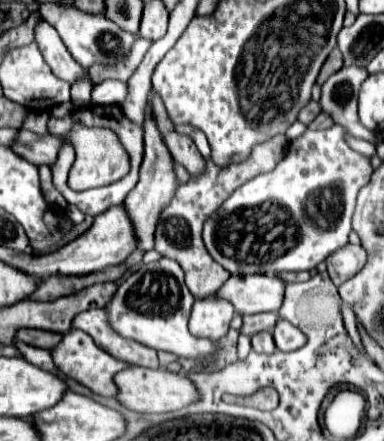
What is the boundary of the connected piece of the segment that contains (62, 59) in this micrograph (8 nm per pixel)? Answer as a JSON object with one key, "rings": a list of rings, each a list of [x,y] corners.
{"rings":[[[39,22],[35,28],[35,44],[41,48],[45,62],[49,62],[53,74],[65,82],[75,82],[79,76],[85,74],[85,68],[77,64],[69,50],[65,48],[63,40],[59,38],[57,30],[49,22]]]}

